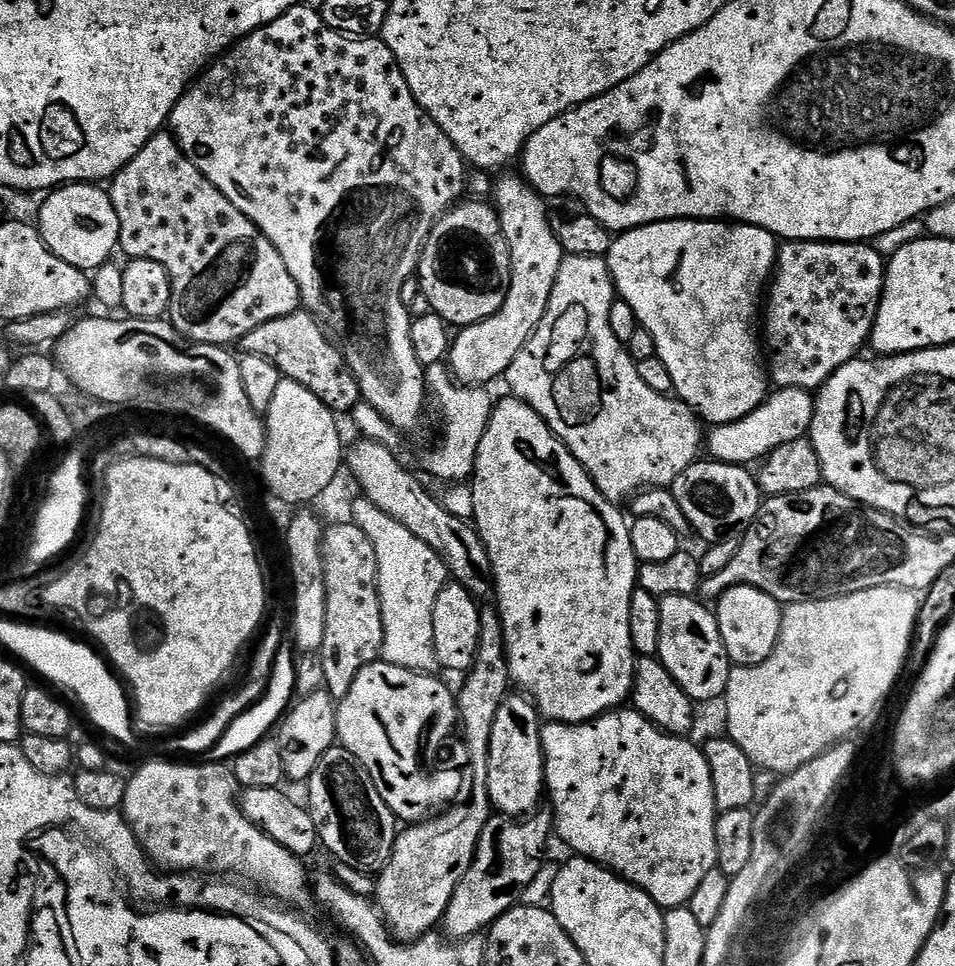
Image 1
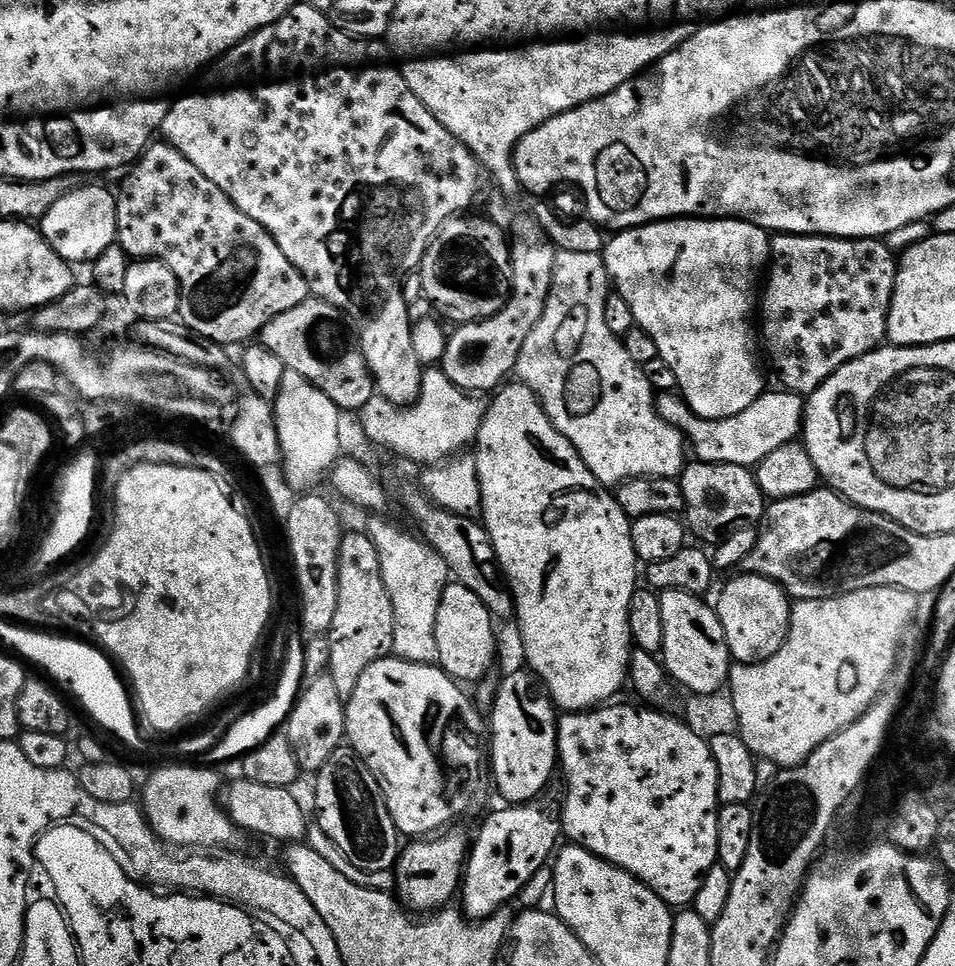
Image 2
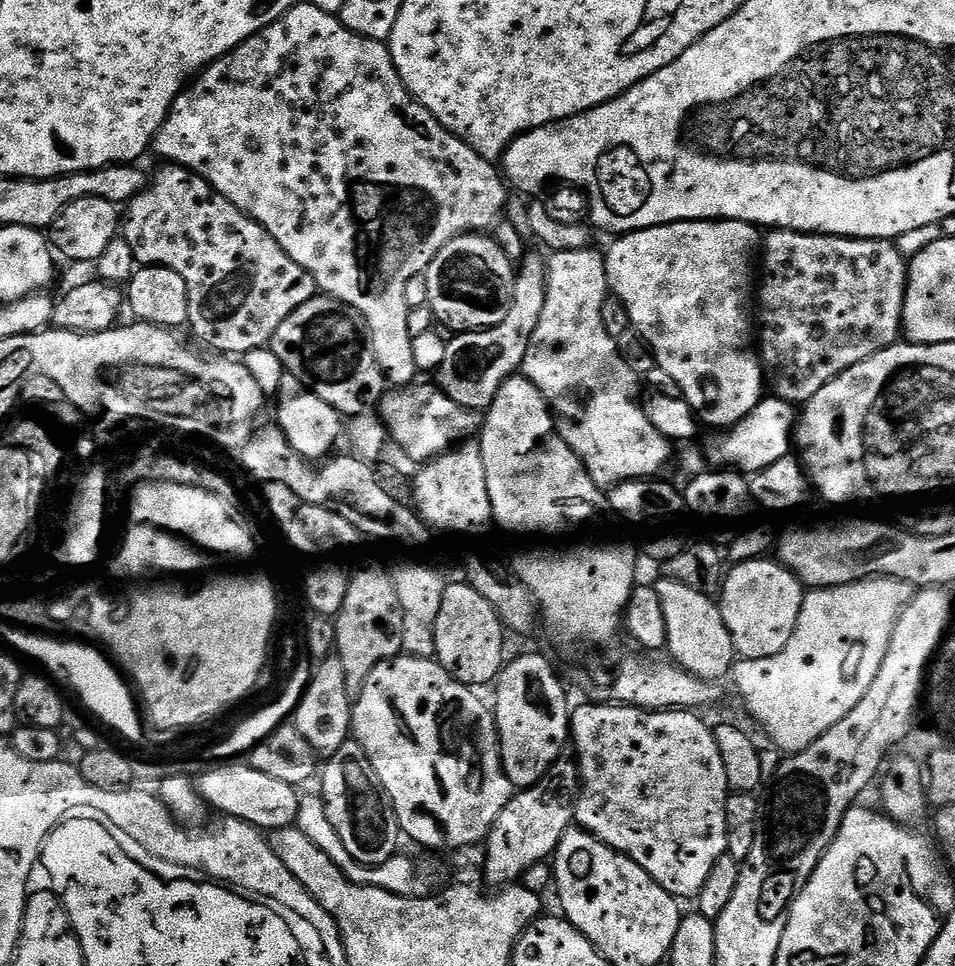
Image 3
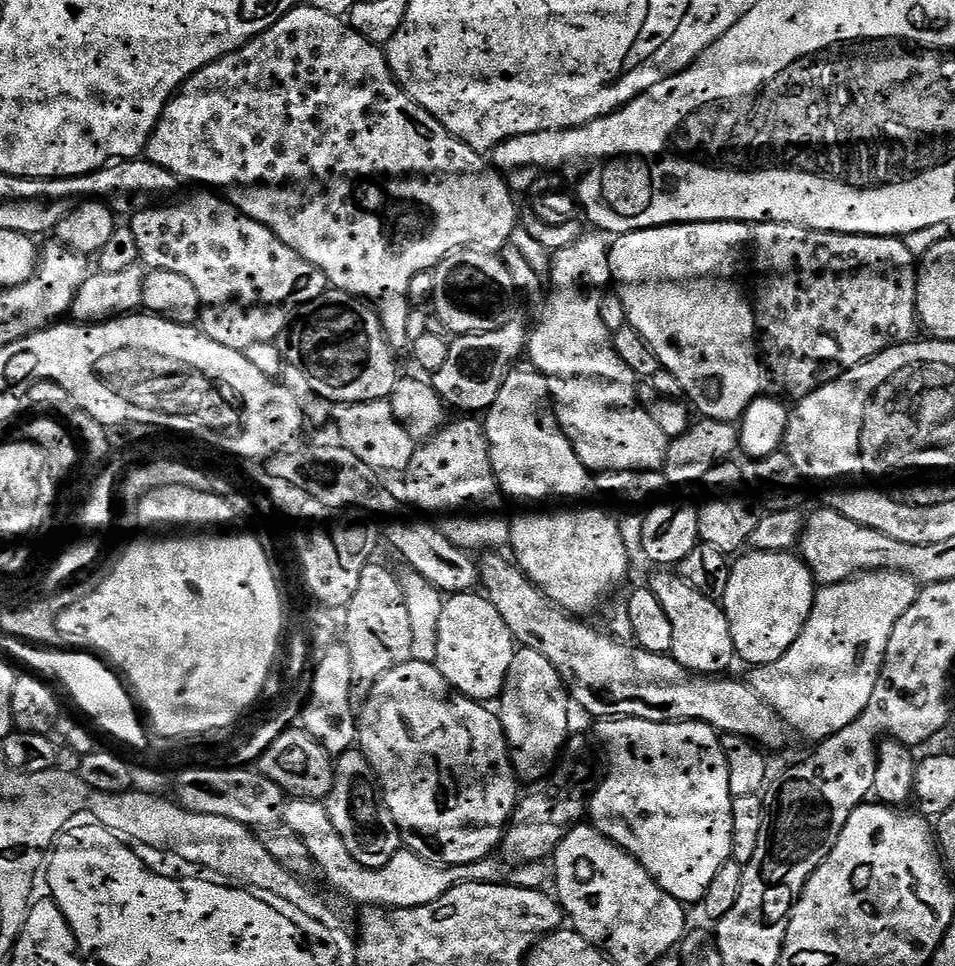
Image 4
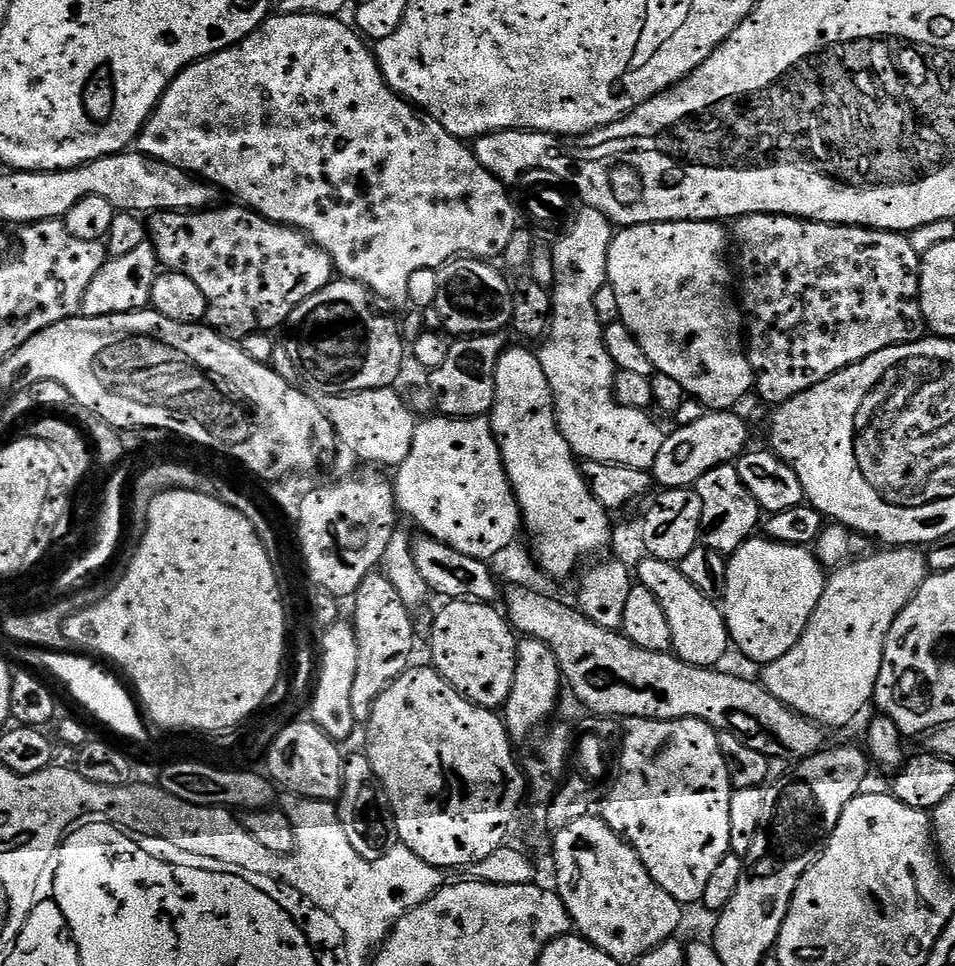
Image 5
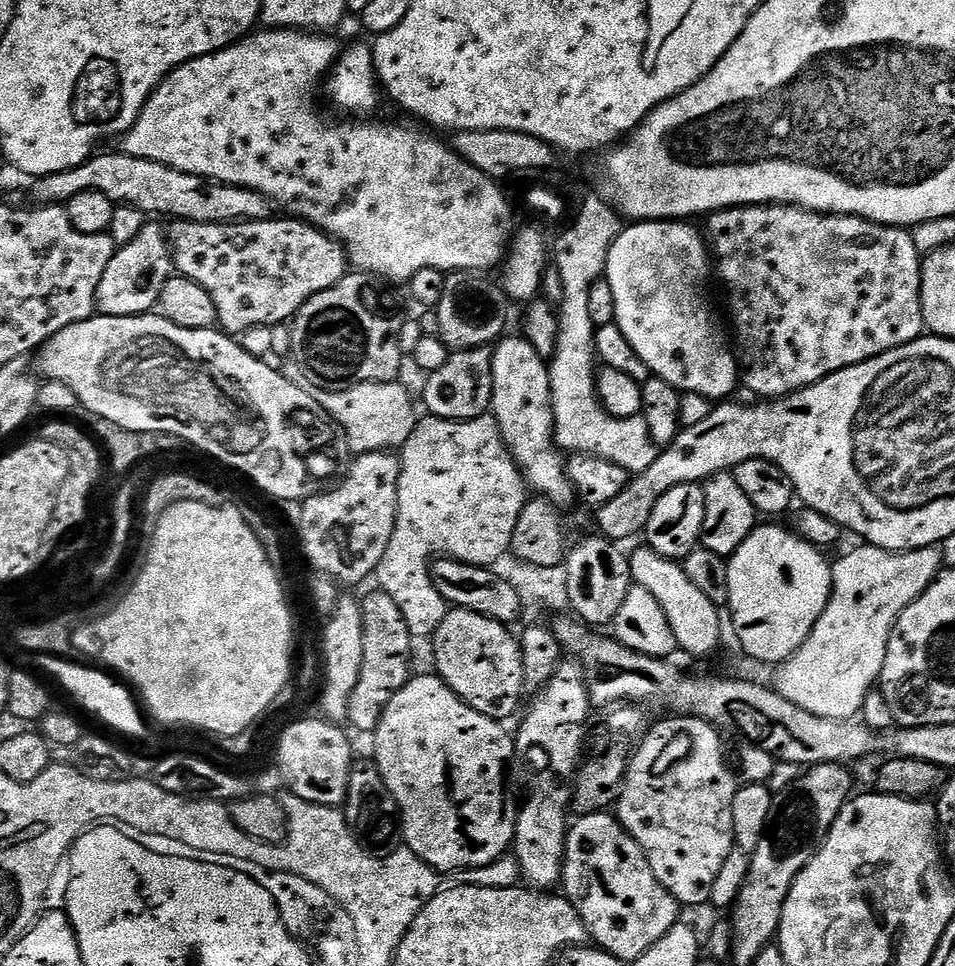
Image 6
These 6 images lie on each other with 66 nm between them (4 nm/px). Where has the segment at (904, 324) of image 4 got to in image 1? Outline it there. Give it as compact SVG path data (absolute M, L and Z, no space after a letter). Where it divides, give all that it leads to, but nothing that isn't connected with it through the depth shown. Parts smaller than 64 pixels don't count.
M790 240L779 245L770 291L766 296L766 311L762 316L766 368L777 389L819 390L839 368L863 353L860 351L869 343L878 314L885 267L885 257L879 256L868 242Z

